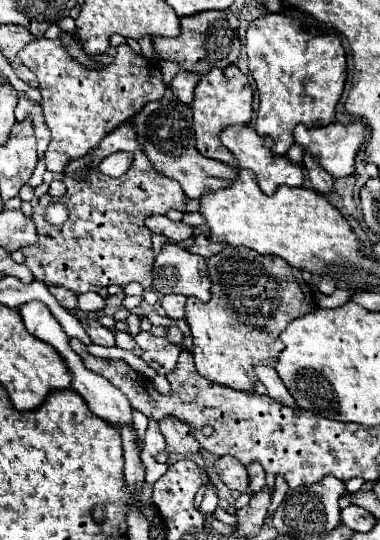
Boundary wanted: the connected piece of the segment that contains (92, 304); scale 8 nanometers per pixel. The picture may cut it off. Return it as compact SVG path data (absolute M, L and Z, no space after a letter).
M88 291L88 293L78 295L78 309L82 309L82 311L98 311L102 307L104 307L104 299L98 293Z

